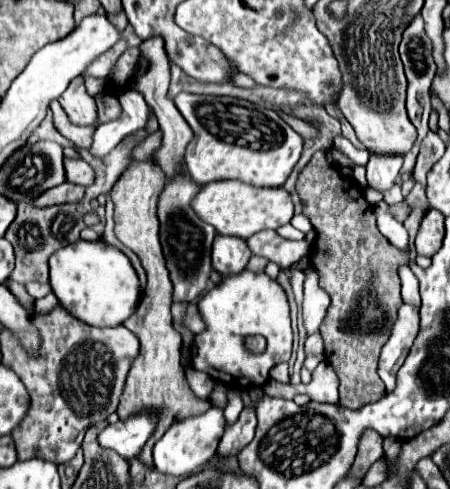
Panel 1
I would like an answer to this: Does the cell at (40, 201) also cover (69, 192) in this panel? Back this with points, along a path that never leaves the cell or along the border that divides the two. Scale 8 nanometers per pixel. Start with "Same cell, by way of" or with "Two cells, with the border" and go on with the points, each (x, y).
Same cell, by way of (69, 186)

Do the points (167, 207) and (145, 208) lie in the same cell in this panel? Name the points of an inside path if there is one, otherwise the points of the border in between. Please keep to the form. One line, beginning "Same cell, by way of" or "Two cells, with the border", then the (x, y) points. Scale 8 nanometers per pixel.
Two cells, with the border (167, 179), (164, 188), (161, 188), (156, 209), (159, 221), (159, 240), (166, 262)

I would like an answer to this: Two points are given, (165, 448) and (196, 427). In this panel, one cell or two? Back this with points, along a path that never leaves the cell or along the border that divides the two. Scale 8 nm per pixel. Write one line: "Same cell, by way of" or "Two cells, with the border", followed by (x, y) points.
Same cell, by way of (180, 442)

